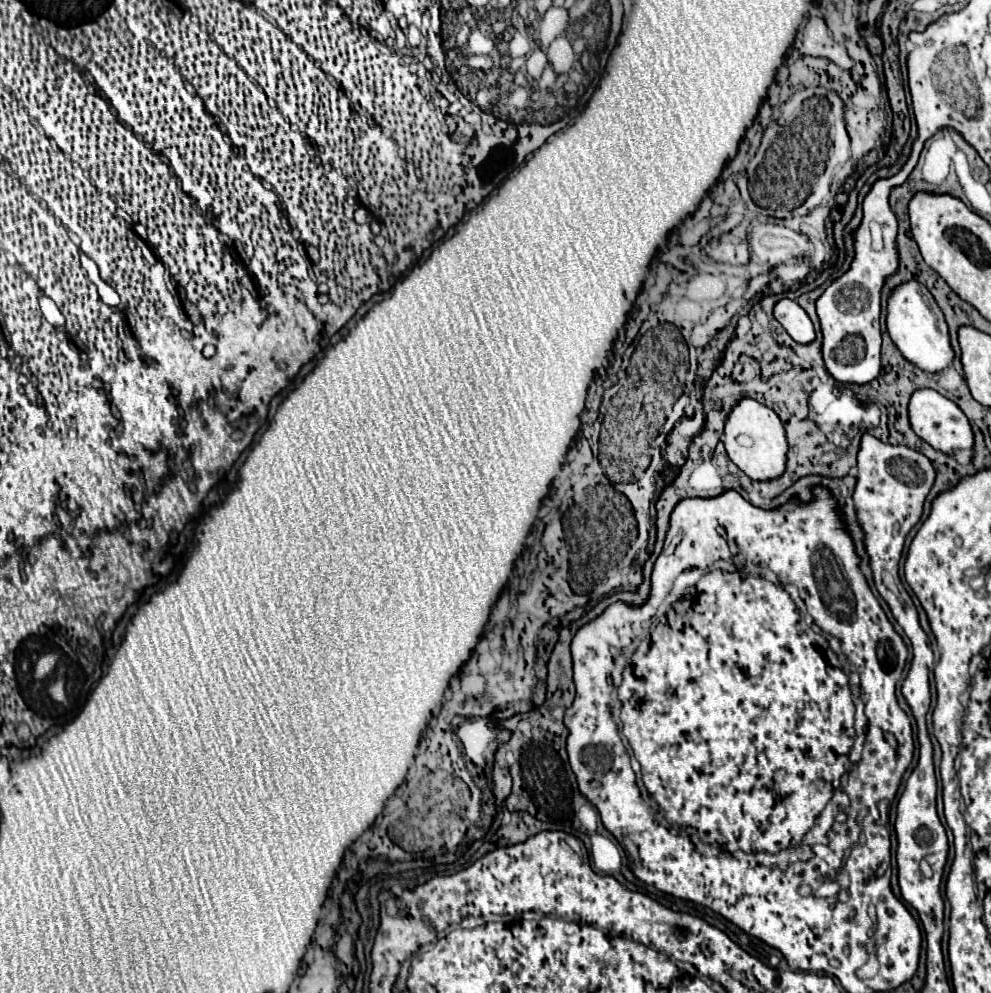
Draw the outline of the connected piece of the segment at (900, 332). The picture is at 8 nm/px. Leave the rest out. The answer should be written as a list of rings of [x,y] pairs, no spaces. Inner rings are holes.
[[[905,282],[901,284],[889,298],[889,308],[887,308],[887,330],[899,352],[907,362],[913,366],[937,374],[943,368],[951,366],[955,352],[951,348],[951,338],[949,338],[949,326],[945,322],[945,316],[941,308],[937,306],[935,298],[931,292],[919,284],[919,282]]]

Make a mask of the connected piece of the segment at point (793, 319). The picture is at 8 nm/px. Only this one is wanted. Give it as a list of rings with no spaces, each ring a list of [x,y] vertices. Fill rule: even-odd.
[[[783,298],[775,304],[775,318],[787,330],[787,334],[799,344],[811,344],[815,340],[815,328],[807,312],[789,298]]]

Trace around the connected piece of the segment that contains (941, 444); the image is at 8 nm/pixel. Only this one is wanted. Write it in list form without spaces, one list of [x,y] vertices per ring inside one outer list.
[[[925,388],[925,390],[917,390],[911,396],[909,420],[911,420],[915,434],[943,454],[953,454],[957,450],[973,450],[975,440],[973,440],[973,430],[971,430],[967,416],[963,414],[963,410],[955,402],[951,402],[949,398],[941,396],[935,390]]]

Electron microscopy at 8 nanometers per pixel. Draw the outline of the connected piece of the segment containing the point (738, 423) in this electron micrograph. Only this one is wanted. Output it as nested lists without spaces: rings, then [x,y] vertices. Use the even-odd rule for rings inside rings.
[[[743,398],[733,408],[733,412],[729,414],[727,424],[725,424],[725,440],[723,442],[725,442],[731,462],[739,470],[743,470],[751,480],[757,480],[757,482],[777,480],[785,474],[789,446],[787,446],[783,422],[771,408],[759,404],[757,400]]]

